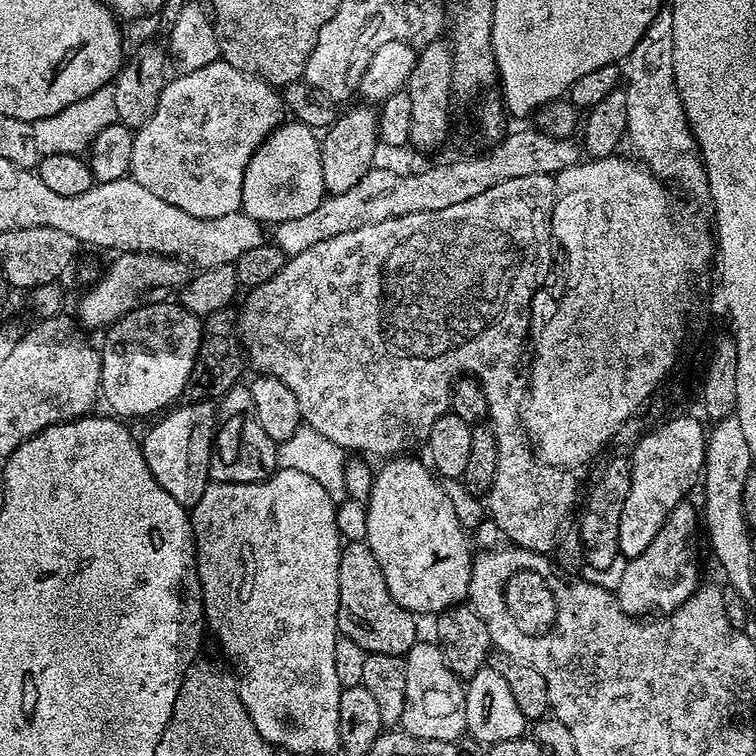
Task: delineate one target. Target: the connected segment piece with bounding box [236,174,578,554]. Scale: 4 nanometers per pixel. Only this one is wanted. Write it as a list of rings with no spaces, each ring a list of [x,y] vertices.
[[[529,174],[527,178],[510,178],[506,182],[498,182],[498,186],[490,186],[490,190],[482,190],[482,194],[476,195],[474,198],[466,198],[466,202],[458,202],[454,206],[446,206],[446,210],[434,210],[433,212],[415,212],[414,214],[406,214],[398,218],[390,218],[386,222],[374,222],[370,226],[358,226],[358,230],[346,230],[346,234],[338,234],[338,238],[326,238],[322,242],[314,242],[314,246],[310,246],[306,250],[302,250],[302,254],[297,256],[289,256],[285,259],[284,265],[280,272],[269,281],[262,282],[261,285],[253,287],[248,297],[244,300],[244,305],[238,308],[236,318],[236,335],[240,338],[240,345],[244,347],[246,353],[246,364],[249,369],[253,368],[253,373],[262,376],[273,376],[282,382],[286,382],[286,386],[290,386],[290,391],[293,392],[294,398],[298,398],[298,410],[300,411],[301,421],[307,427],[318,430],[318,434],[323,434],[324,437],[330,438],[330,442],[334,442],[339,448],[343,448],[352,454],[363,454],[365,457],[373,458],[372,456],[380,456],[379,458],[392,458],[397,454],[407,453],[408,448],[416,448],[425,443],[430,434],[430,430],[434,426],[434,422],[440,416],[445,415],[449,411],[450,401],[452,399],[452,384],[461,374],[467,374],[473,377],[477,384],[480,385],[486,398],[486,406],[488,407],[488,420],[490,426],[494,430],[494,438],[498,442],[498,474],[494,474],[494,486],[486,493],[486,501],[488,500],[487,515],[496,524],[500,531],[501,537],[509,545],[517,548],[525,548],[531,552],[548,554],[557,547],[558,541],[561,539],[560,531],[564,528],[564,523],[568,520],[568,515],[572,512],[572,507],[577,507],[578,496],[576,500],[576,480],[571,471],[567,468],[555,468],[549,464],[541,462],[535,451],[530,447],[528,434],[524,430],[524,421],[522,413],[524,410],[524,402],[528,395],[528,377],[530,375],[530,336],[528,340],[528,327],[532,324],[532,299],[536,296],[536,287],[543,282],[548,276],[548,271],[552,268],[552,248],[554,252],[554,237],[552,235],[552,211],[556,205],[556,177],[555,175],[547,176],[546,174]]]

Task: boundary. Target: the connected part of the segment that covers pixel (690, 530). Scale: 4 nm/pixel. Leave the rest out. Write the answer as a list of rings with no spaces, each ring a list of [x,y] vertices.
[[[681,502],[666,518],[662,530],[658,530],[658,534],[654,534],[654,542],[650,542],[650,546],[646,546],[646,550],[642,550],[642,554],[628,560],[626,570],[622,570],[622,582],[618,582],[618,586],[614,590],[616,600],[627,616],[644,618],[649,614],[667,614],[692,597],[692,593],[698,587],[696,552],[692,549],[692,535],[695,534],[696,528],[698,532],[697,509],[695,512],[688,502]]]

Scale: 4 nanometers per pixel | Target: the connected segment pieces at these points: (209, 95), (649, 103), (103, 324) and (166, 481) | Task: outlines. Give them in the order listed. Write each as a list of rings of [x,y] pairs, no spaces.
[[[222,58],[210,62],[210,66],[202,66],[202,70],[173,77],[164,85],[162,98],[158,98],[158,110],[154,110],[154,118],[135,129],[131,179],[146,186],[150,194],[158,194],[162,202],[176,206],[196,218],[212,219],[239,212],[242,178],[250,158],[268,135],[285,123],[286,109],[281,93],[273,85],[230,66]]]
[[[661,10],[653,16],[646,34],[638,38],[638,46],[634,46],[627,60],[623,61],[622,76],[626,81],[626,87],[623,89],[626,94],[626,122],[628,123],[626,136],[629,141],[632,139],[632,144],[636,147],[635,155],[643,161],[653,176],[658,176],[665,182],[673,180],[686,195],[697,196],[702,202],[707,201],[708,175],[704,169],[704,159],[700,157],[700,148],[688,128],[688,119],[680,101],[678,86],[674,82],[674,34],[671,11]]]
[[[122,252],[116,261],[100,276],[100,281],[80,300],[78,320],[85,329],[107,329],[115,320],[121,320],[127,312],[132,312],[149,300],[160,302],[165,299],[164,288],[179,290],[188,283],[190,272],[178,259],[159,256],[153,252]]]
[[[210,400],[197,404],[184,402],[165,411],[156,422],[157,424],[142,436],[146,466],[150,468],[150,474],[154,474],[154,482],[158,482],[158,486],[162,486],[162,490],[166,490],[166,494],[170,494],[174,502],[191,510],[198,498],[202,498],[210,482],[208,467],[216,439],[217,405]]]

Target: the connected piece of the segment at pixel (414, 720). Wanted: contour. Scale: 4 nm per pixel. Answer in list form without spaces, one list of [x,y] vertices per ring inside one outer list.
[[[417,642],[404,656],[406,666],[406,706],[399,727],[407,736],[438,742],[456,742],[467,733],[465,685],[451,672],[435,643]]]

